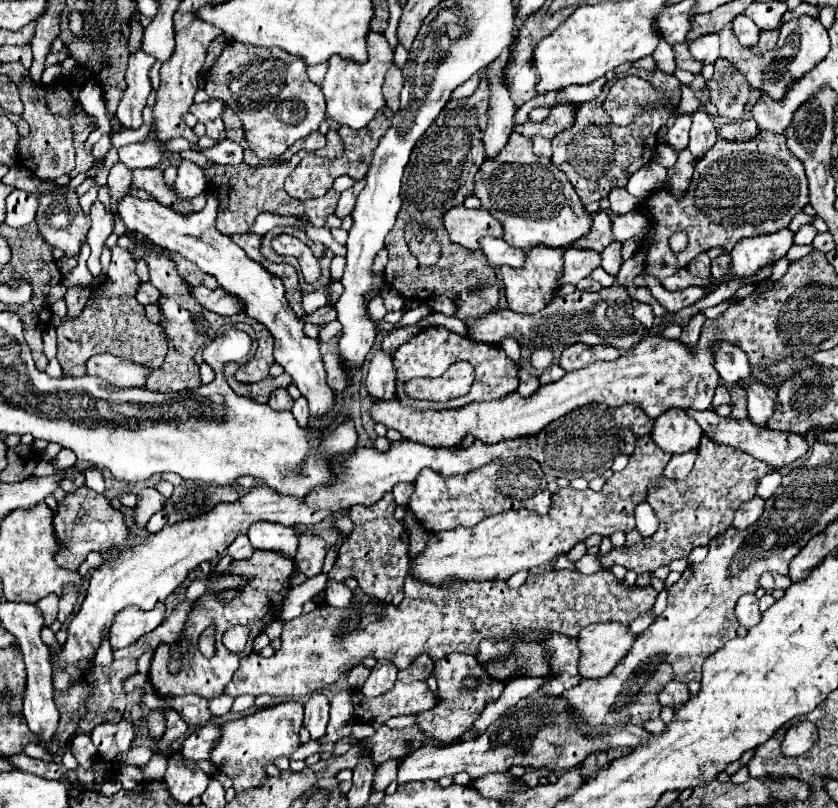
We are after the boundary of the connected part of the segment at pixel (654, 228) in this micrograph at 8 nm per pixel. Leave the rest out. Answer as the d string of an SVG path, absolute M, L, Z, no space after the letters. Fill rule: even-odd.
M760 132L746 142L718 138L714 148L710 148L702 160L696 160L692 182L684 198L676 198L666 186L660 186L636 208L650 220L650 234L644 238L642 250L638 250L646 258L644 274L664 280L712 246L730 254L734 244L742 238L778 232L802 212L808 204L808 194L802 162L786 148L784 134ZM676 230L686 230L690 238L688 248L680 254L674 254L668 246L668 238Z

